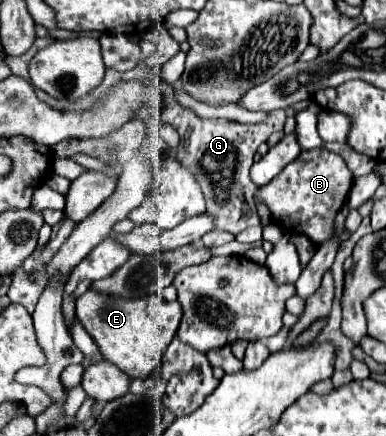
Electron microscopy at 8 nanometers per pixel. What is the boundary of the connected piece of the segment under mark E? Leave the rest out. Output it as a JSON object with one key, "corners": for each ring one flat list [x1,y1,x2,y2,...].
{"corners":[[88,289,76,299,76,317,96,341,106,361,114,363,132,379,146,379,158,367,164,349,176,335,178,323,182,319,182,307,178,301,164,301,160,293,126,299]]}

